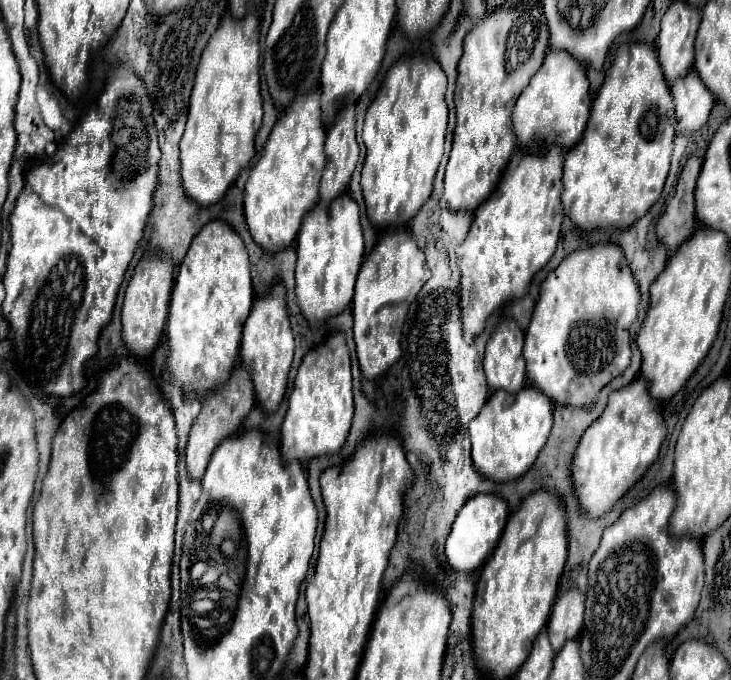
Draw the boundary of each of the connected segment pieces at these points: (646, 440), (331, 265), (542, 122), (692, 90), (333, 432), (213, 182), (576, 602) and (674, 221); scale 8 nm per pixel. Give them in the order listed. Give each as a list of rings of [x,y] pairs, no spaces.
[[[636,378],[636,382],[612,392],[606,410],[586,428],[572,452],[570,480],[580,508],[590,518],[604,516],[658,458],[664,436],[664,420],[656,402],[648,394],[644,378]]]
[[[346,192],[328,208],[318,204],[302,222],[296,238],[296,302],[312,328],[330,316],[346,310],[354,296],[356,274],[362,266],[364,236],[358,218],[358,204]]]
[[[550,50],[540,70],[532,76],[530,84],[522,90],[522,94],[516,100],[512,112],[512,130],[520,146],[528,146],[530,142],[538,140],[538,146],[542,146],[544,150],[532,150],[532,154],[544,154],[554,144],[562,150],[570,150],[582,138],[590,116],[590,106],[592,98],[590,82],[586,78],[586,66],[566,52]]]
[[[690,72],[686,78],[678,78],[670,86],[674,98],[674,112],[676,112],[676,132],[690,134],[700,130],[710,116],[714,106],[714,96],[702,86],[698,74]]]
[[[332,334],[322,346],[310,350],[296,374],[288,402],[288,412],[282,422],[282,460],[312,460],[316,456],[338,454],[348,438],[354,416],[350,352],[342,334]]]
[[[254,10],[242,20],[234,20],[230,14],[222,18],[222,26],[210,38],[210,46],[202,52],[202,62],[198,64],[198,74],[194,80],[194,90],[190,96],[188,122],[184,136],[180,140],[180,160],[182,160],[182,186],[186,194],[200,206],[210,206],[218,202],[226,190],[234,184],[240,170],[248,166],[256,154],[254,136],[262,126],[262,96],[260,96],[260,18]]]
[[[576,588],[562,592],[552,608],[548,622],[548,636],[552,648],[558,652],[568,640],[578,638],[584,622],[584,594]]]
[[[696,156],[688,158],[680,174],[676,194],[668,202],[666,212],[656,224],[656,234],[664,242],[670,254],[674,254],[680,248],[680,244],[694,234],[694,228],[696,228],[694,188],[696,188],[696,180],[700,174],[700,166],[702,166],[700,158]]]

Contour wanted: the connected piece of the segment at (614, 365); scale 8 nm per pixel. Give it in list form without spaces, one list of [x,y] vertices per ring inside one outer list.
[[[594,244],[586,250],[568,254],[556,270],[542,282],[530,326],[526,330],[524,358],[528,380],[542,390],[550,400],[564,406],[592,404],[600,390],[630,364],[630,326],[638,316],[640,290],[634,274],[624,266],[622,248],[616,244]]]

